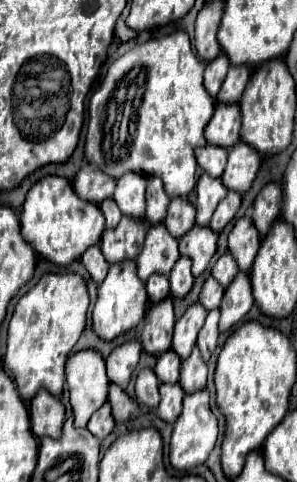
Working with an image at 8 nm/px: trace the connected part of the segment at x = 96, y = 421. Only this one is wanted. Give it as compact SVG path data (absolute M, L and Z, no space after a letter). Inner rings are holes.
M105 403L105 405L91 417L91 421L89 421L89 425L87 425L87 429L89 429L95 437L99 437L99 439L105 439L105 437L113 431L113 427L115 427L115 419L113 419L113 415L111 415L109 403Z

